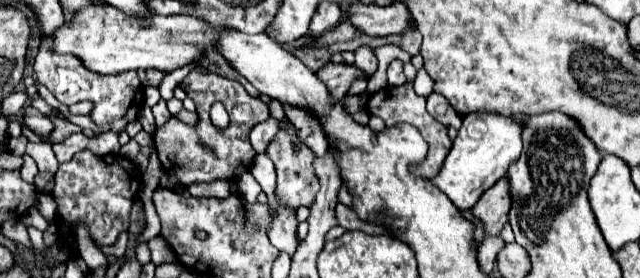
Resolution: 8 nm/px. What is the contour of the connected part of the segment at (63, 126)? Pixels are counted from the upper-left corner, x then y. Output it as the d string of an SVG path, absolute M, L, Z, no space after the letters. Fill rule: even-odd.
M50 117L50 119L52 119L54 125L56 125L56 133L50 135L50 141L52 141L52 143L56 143L56 141L60 141L60 139L72 135L72 133L82 132L82 129L78 125L68 123L66 119L56 119L56 117Z

